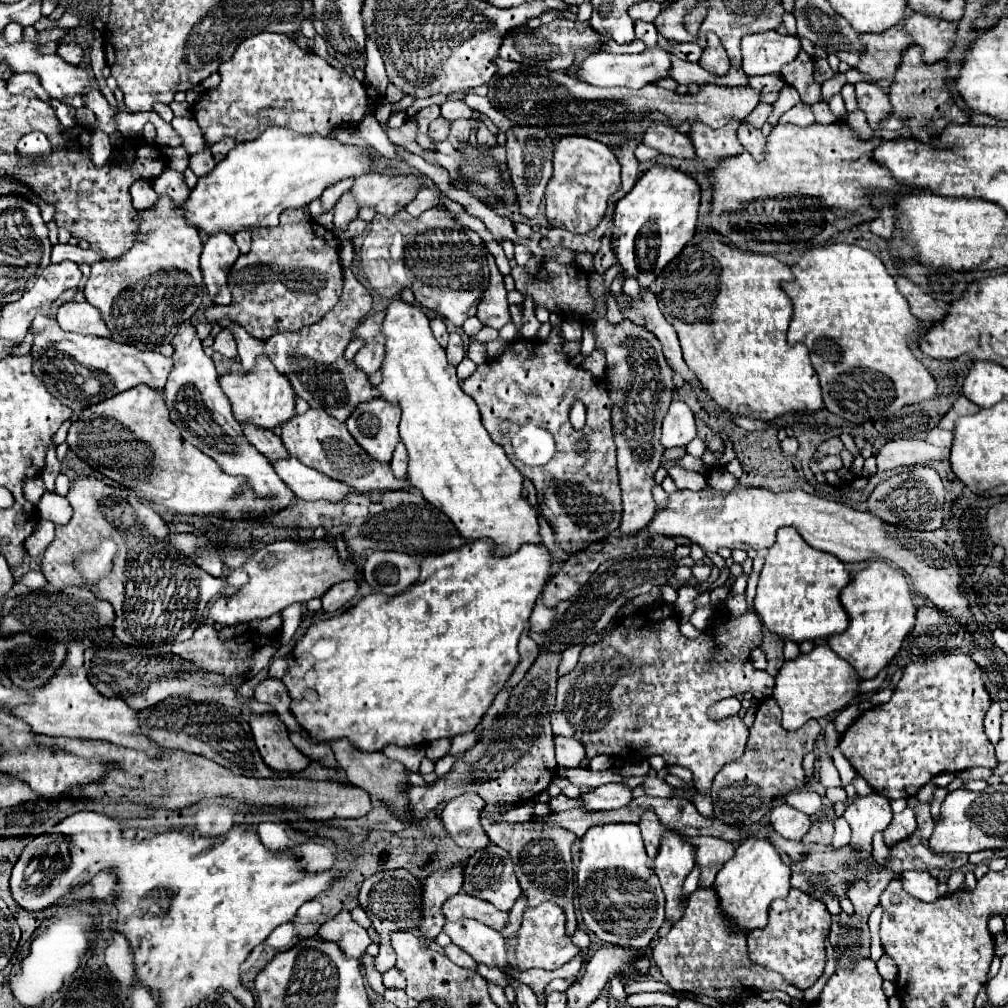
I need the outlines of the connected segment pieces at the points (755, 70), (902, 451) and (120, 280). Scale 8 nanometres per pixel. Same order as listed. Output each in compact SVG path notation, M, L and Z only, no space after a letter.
M759 32L741 38L741 58L747 76L779 74L783 64L795 60L801 50L797 36L783 36L779 32Z
M889 440L877 452L879 470L899 468L899 466L915 466L927 464L929 460L947 460L947 448L935 448L925 440Z
M161 196L153 210L143 210L139 214L141 230L133 248L123 258L91 264L91 276L83 292L87 302L101 312L111 340L157 350L169 344L179 324L187 322L201 306L203 276L199 256L203 252L203 242L199 232L189 228L183 208L173 206L167 196Z

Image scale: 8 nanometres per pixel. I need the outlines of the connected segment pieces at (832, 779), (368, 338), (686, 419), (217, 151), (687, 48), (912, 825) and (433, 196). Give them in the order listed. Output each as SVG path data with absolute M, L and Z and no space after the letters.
M817 740L817 750L820 752L819 757L819 782L829 788L829 786L841 786L841 780L839 780L839 774L837 774L837 768L834 766L831 757L827 756L825 750L826 746L823 744L823 740Z
M385 310L381 312L375 312L373 316L367 316L359 328L355 330L355 338L361 338L365 344L371 344L371 342L385 342L385 336L381 332L381 322L385 318Z
M681 400L672 401L663 419L661 431L661 444L665 448L685 446L691 442L695 438L695 418L691 408Z
M223 138L221 142L213 144L209 150L211 150L211 154L213 154L215 162L221 162L221 160L227 156L227 152L233 148L233 146L235 146L235 140L233 140L233 138Z
M658 34L658 44L663 48L667 48L674 56L689 62L698 62L703 53L703 49L697 43L686 42L673 46L660 34Z
M905 808L899 814L893 814L891 824L887 826L887 830L883 832L883 842L887 846L893 846L901 840L905 840L907 836L911 836L917 830L917 822L915 822L915 812L911 808Z
M423 188L419 192L419 196L415 198L405 210L411 214L411 216L419 216L423 210L429 210L433 206L441 204L441 192L437 188Z

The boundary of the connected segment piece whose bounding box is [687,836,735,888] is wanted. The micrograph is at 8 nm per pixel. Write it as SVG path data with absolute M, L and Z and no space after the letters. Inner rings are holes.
M693 836L687 842L695 848L695 864L701 868L699 888L711 888L717 872L733 856L735 846L713 836Z

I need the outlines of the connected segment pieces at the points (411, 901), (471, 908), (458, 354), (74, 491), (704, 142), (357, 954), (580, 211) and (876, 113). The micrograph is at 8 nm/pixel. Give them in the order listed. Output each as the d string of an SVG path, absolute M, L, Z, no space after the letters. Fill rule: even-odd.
M407 870L377 872L375 876L371 876L363 882L363 888L359 892L359 902L361 902L361 908L367 912L367 916L373 920L373 928L381 936L379 956L375 958L375 970L383 974L383 972L387 972L387 968L395 966L395 950L391 948L391 940L389 940L391 934L407 930L407 928L417 928L417 924L419 924L421 884Z
M459 892L455 896L451 896L445 904L443 904L443 916L451 922L457 920L477 920L489 928L501 930L509 918L507 912L499 912L493 904L487 904L475 896L469 896L465 892Z
M453 332L449 334L449 346L447 346L447 360L451 366L457 366L465 358L465 342L461 334Z
M79 478L73 482L67 500L73 506L73 518L67 526L57 528L55 540L41 558L43 574L51 586L57 590L85 586L87 580L75 568L75 558L93 548L99 540L109 538L117 544L113 570L97 584L91 584L91 592L99 600L111 602L115 610L113 632L121 642L141 648L159 648L173 642L185 628L195 630L205 620L207 604L225 584L221 578L213 578L195 566L171 544L169 526L151 506L145 506L127 490L121 492L95 478ZM123 600L127 602L127 612L123 612Z
M731 120L731 124L725 124L719 130L693 122L689 136L693 140L697 158L699 160L723 160L729 156L743 154L745 148L737 140L737 128L739 128L737 120Z
M341 912L319 928L319 936L325 942L335 942L347 958L361 958L371 938L363 926L353 922L349 912Z
M561 136L553 150L553 176L545 188L545 214L551 226L565 228L573 234L585 234L593 230L605 216L607 198L621 188L621 164L613 150L597 140L581 136Z
M869 82L855 84L855 90L857 90L857 104L865 112L871 130L877 130L881 120L885 120L893 114L889 96L883 94L881 88L877 88L875 84L869 84Z

